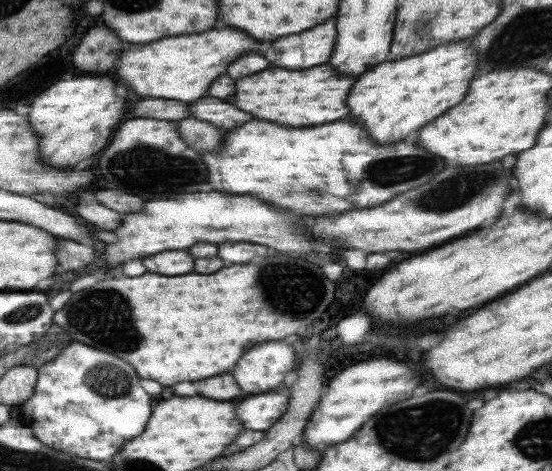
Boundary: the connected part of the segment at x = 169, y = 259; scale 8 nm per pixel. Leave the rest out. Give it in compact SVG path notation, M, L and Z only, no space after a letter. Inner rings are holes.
M165 250L143 258L143 264L149 272L157 274L189 274L193 270L193 256L187 250Z

